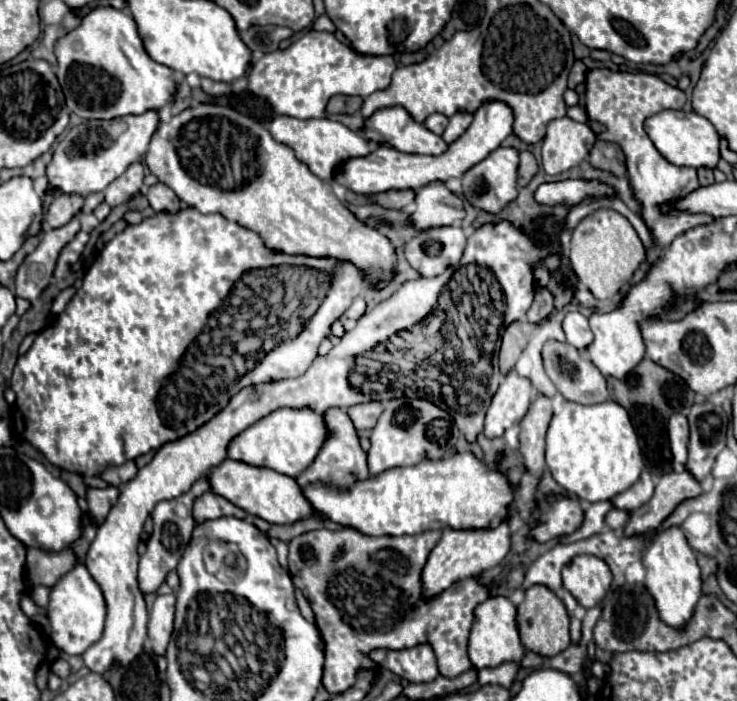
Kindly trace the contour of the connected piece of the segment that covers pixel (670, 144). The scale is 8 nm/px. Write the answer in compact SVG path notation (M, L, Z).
M662 111L652 115L644 123L646 133L650 135L656 149L674 165L686 167L710 167L714 169L720 161L720 147L718 147L718 131L714 125L698 113L684 113L684 111Z

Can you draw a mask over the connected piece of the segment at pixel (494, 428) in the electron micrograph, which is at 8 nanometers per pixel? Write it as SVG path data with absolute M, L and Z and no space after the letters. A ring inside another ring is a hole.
M510 371L504 381L500 383L496 395L492 397L492 403L486 411L486 423L484 423L484 435L486 437L502 437L508 427L518 423L524 413L528 411L532 399L534 399L534 387L528 379L518 377L514 371Z

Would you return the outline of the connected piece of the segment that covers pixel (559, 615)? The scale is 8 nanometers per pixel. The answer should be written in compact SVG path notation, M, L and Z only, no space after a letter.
M534 585L526 591L524 601L518 605L518 629L526 649L536 651L544 657L554 657L570 647L570 617L564 603L544 585Z

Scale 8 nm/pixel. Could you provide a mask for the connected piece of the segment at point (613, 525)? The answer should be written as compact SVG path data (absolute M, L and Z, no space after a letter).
M610 509L604 523L610 527L610 529L622 529L626 525L626 519L628 519L628 513L626 511L620 511L620 509Z

